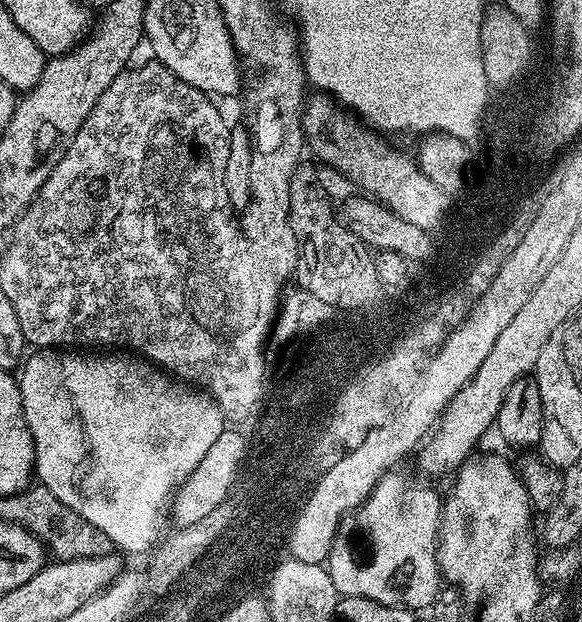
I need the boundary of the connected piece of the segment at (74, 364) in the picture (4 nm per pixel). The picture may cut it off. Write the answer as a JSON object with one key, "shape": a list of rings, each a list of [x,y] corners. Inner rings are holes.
{"shape":[[[59,347],[38,348],[23,361],[22,367],[19,369],[18,383],[22,394],[22,410],[26,418],[26,426],[30,426],[30,434],[34,438],[35,479],[38,481],[39,487],[50,490],[50,494],[54,494],[54,498],[58,498],[58,502],[70,506],[70,510],[74,510],[74,514],[82,514],[82,518],[86,518],[86,522],[90,522],[90,526],[98,526],[98,530],[102,530],[102,534],[106,534],[108,543],[113,549],[121,548],[121,550],[116,549],[121,553],[151,553],[162,539],[162,533],[165,531],[165,529],[163,530],[164,511],[167,508],[169,511],[174,493],[180,485],[185,484],[191,478],[194,470],[202,462],[202,458],[206,458],[210,446],[214,446],[214,442],[218,442],[218,434],[225,431],[222,410],[207,392],[197,390],[195,387],[173,378],[169,373],[139,355],[83,356],[80,352],[83,351],[61,350]]]}

